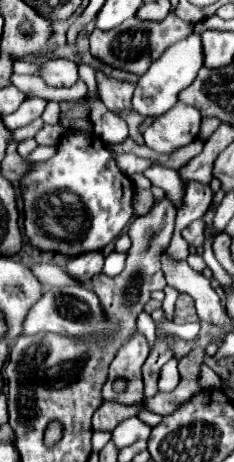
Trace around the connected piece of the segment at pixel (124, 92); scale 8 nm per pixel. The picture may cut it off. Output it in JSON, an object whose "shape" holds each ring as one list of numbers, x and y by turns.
{"shape":[[96,72,96,82,98,82,98,94,100,94,104,106,112,112,120,112,122,118,128,122,130,138,136,140,138,144,144,144,144,138,140,134,140,124,144,122,144,116,136,116,136,112,132,112,132,108,130,108,130,98,132,98,132,92,136,86,108,78,102,72]]}

